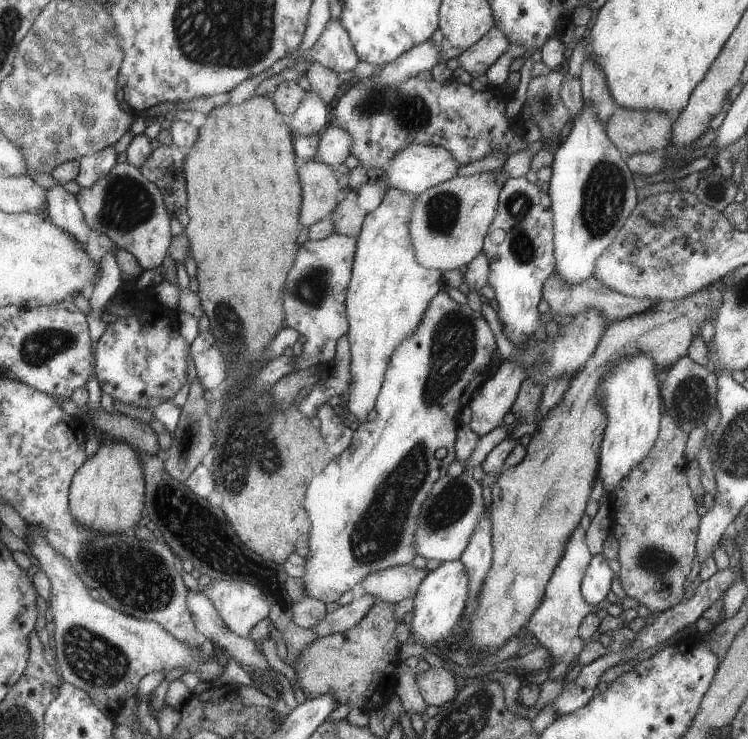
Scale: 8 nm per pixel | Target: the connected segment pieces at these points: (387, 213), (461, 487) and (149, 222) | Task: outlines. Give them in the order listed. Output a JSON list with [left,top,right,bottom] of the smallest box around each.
[[343,188,441,419],[413,471,484,561],[74,163,172,270]]

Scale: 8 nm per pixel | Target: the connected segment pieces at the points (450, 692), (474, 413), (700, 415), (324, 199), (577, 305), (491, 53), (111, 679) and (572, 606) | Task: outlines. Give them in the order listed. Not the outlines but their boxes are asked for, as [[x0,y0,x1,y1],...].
[[416,667,459,708],[467,360,528,437],[661,355,716,433],[300,159,339,226],[543,273,657,321],[452,26,508,76],[26,524,225,718],[524,526,599,680]]

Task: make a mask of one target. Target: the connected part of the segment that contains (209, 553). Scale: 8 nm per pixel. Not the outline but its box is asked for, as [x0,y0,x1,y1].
[141,453,317,666]

